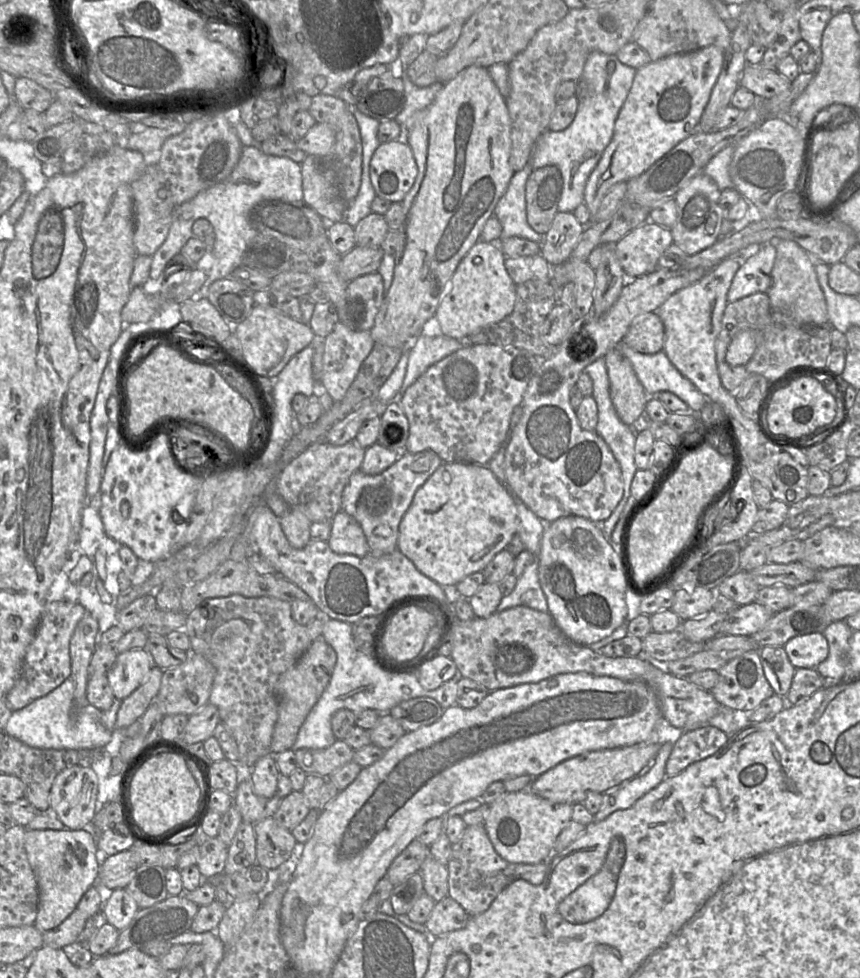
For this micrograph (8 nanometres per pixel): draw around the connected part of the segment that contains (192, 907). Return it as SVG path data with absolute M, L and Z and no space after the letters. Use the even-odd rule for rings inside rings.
M185 893L170 896L147 908L139 908L130 924L119 932L116 944L109 950L110 954L119 954L131 948L141 948L152 941L169 941L190 930L199 905L189 900Z

